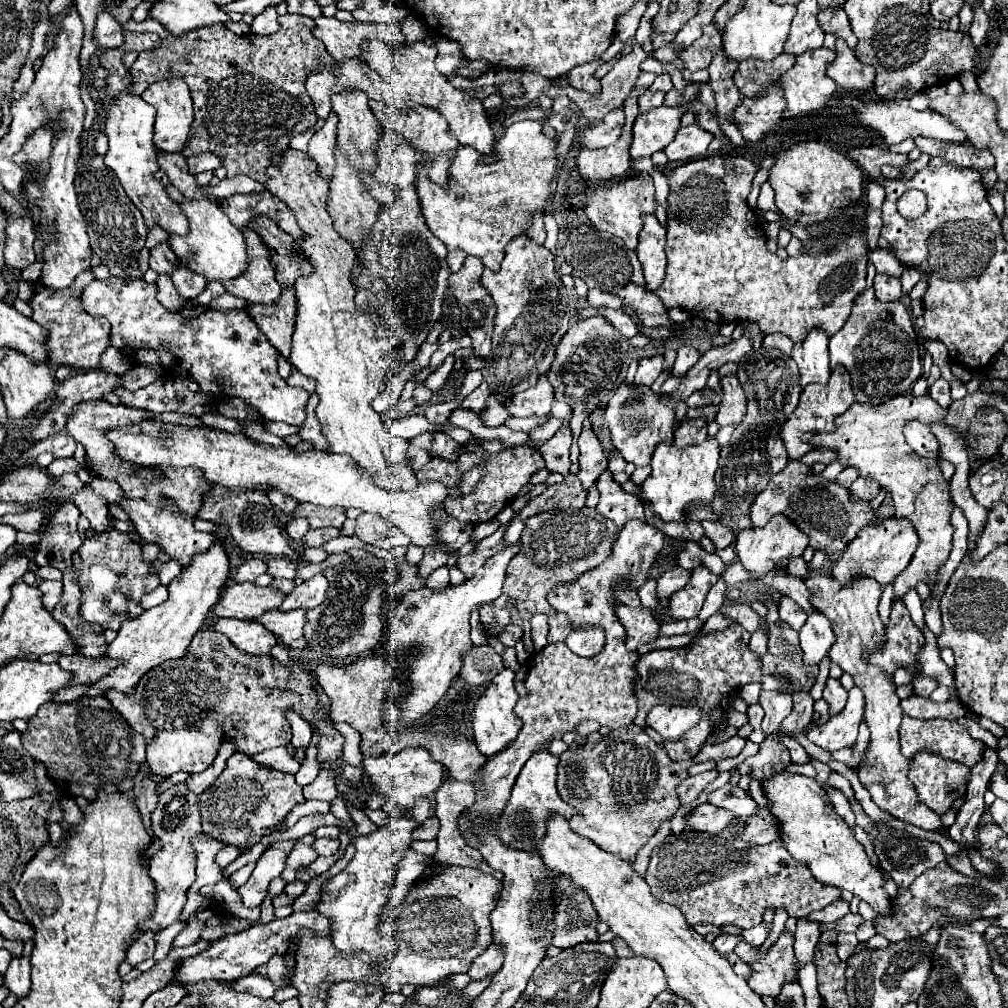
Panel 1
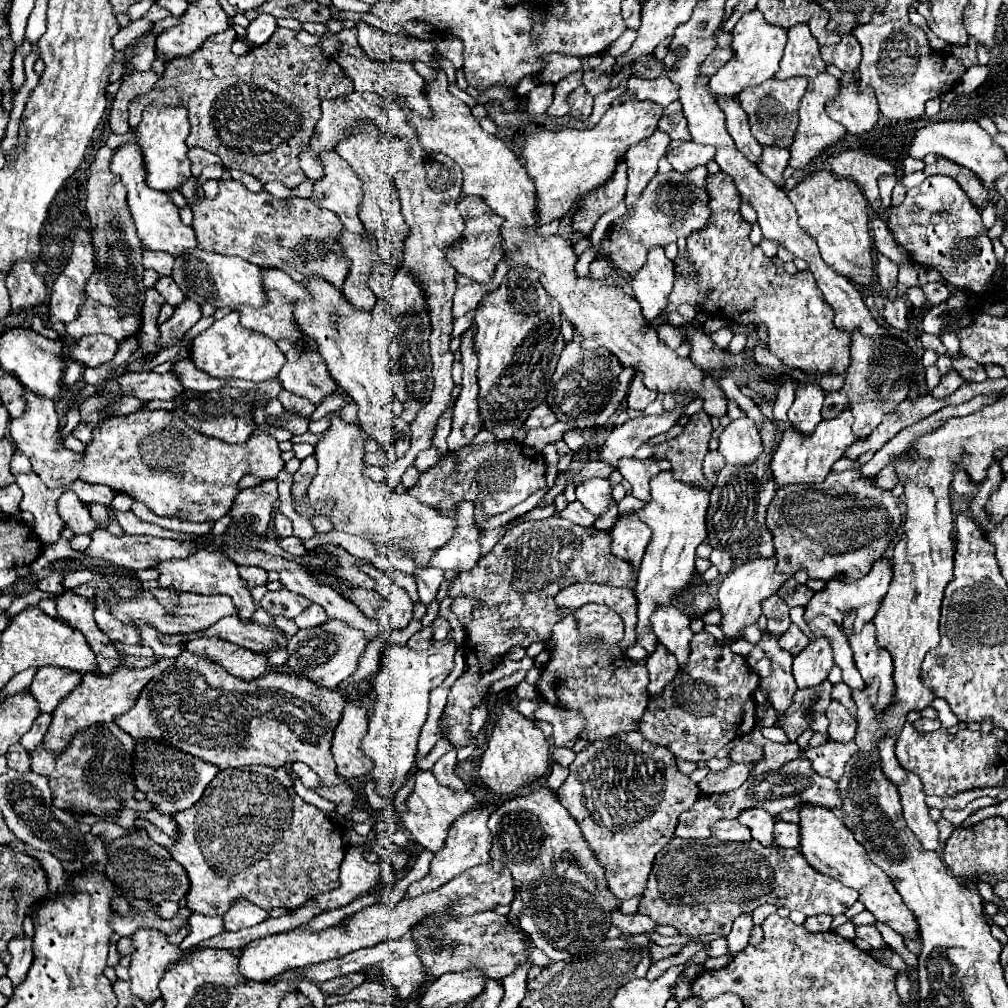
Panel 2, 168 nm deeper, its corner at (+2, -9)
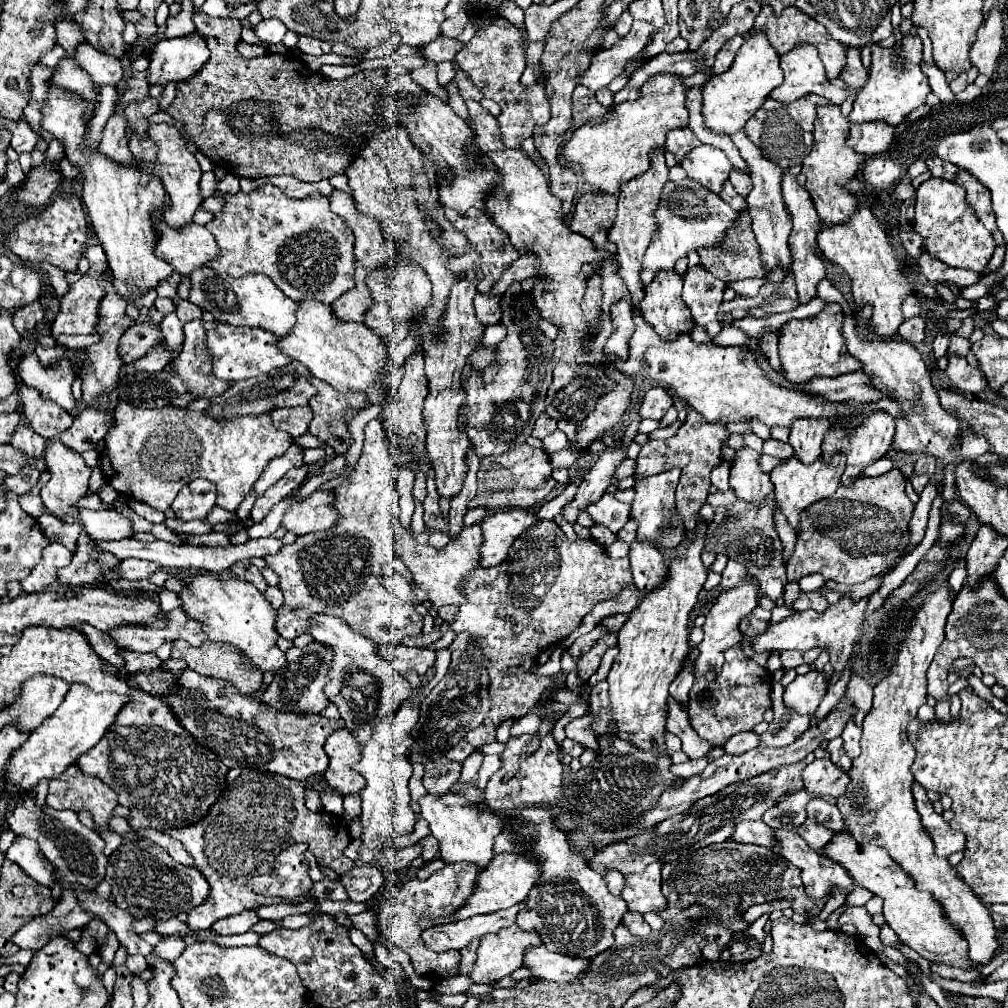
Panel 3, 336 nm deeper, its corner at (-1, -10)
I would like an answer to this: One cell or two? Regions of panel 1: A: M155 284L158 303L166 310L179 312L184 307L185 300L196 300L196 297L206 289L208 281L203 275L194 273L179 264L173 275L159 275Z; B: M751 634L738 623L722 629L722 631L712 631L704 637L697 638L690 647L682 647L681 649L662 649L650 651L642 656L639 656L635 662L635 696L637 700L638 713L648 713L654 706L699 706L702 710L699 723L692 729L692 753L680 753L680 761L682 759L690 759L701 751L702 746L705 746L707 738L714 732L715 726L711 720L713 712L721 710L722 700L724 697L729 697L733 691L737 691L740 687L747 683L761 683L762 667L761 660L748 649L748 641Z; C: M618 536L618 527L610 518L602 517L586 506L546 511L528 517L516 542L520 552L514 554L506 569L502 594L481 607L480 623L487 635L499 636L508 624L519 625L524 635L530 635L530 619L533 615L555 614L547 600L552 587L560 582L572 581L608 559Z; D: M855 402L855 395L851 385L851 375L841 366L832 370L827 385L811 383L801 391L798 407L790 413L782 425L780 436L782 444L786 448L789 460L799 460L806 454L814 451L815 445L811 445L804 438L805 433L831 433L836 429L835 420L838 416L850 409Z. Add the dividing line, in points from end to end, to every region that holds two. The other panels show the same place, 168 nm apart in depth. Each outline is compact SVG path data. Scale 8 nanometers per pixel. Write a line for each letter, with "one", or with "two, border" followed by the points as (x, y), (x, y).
A: two, border (171, 276), (171, 281), (176, 291), (185, 299)
B: one
C: one
D: one

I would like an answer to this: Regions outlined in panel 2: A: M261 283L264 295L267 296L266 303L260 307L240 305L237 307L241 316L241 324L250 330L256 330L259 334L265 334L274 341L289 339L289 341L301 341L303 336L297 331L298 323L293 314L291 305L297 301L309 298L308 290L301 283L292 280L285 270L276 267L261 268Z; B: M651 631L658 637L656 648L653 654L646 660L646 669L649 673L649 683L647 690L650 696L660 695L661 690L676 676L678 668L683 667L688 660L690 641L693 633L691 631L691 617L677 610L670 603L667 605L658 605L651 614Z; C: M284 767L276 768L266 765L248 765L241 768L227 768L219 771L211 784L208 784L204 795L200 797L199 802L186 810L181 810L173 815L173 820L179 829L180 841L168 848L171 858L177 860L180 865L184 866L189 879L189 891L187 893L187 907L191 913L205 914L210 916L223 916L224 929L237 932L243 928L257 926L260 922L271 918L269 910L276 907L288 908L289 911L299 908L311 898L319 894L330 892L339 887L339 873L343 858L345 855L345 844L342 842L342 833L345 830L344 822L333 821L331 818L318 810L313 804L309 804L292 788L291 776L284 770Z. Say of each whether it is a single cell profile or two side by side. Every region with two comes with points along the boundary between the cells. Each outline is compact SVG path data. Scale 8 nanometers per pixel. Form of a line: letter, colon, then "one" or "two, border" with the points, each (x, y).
A: one
B: two, border (658, 643), (662, 644), (674, 656), (679, 666)
C: two, border (268, 911), (256, 905), (245, 896), (240, 896), (228, 906), (228, 909), (222, 915)

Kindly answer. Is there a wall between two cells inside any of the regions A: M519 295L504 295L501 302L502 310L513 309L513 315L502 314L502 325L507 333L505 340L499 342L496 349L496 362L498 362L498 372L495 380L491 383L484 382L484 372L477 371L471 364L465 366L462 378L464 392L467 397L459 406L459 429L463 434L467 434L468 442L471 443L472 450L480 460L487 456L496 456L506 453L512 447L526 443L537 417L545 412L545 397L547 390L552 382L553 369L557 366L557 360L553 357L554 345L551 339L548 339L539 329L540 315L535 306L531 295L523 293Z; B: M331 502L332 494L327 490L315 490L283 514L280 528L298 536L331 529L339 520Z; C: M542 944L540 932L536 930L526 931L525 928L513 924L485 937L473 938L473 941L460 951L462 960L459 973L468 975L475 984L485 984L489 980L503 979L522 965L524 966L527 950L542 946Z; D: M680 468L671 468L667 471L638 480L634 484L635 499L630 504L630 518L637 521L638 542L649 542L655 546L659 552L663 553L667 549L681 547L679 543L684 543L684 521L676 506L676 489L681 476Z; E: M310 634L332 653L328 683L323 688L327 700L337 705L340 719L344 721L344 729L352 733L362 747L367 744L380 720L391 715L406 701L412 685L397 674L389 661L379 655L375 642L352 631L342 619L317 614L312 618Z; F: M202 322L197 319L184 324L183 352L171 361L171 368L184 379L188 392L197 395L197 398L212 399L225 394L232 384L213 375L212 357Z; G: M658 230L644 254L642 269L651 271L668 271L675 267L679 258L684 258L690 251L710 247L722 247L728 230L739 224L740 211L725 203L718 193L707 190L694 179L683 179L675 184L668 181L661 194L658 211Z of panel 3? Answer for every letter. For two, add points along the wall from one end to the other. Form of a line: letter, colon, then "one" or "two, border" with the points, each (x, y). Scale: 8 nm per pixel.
A: one
B: one
C: two, border (481, 938), (475, 951), (474, 965), (468, 975)
D: one
E: one
F: one
G: one

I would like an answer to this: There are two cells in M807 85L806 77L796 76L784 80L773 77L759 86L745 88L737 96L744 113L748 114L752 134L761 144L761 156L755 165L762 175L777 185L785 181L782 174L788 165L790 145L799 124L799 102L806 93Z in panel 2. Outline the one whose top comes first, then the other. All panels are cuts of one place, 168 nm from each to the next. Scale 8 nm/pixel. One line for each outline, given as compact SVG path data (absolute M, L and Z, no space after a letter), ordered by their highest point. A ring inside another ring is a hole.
M796 76L784 80L773 77L759 86L745 88L738 94L740 105L744 113L748 114L752 134L761 147L776 146L790 149L799 124L799 102L806 93L807 85L806 77Z
M776 146L761 147L761 156L755 165L760 173L774 184L782 185L785 181L782 174L788 165L788 160L789 149Z

